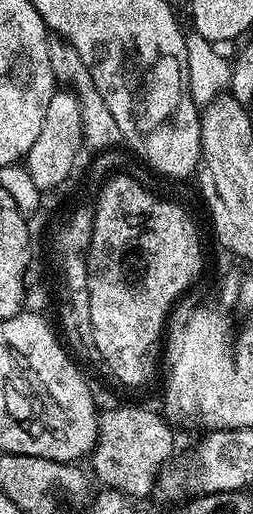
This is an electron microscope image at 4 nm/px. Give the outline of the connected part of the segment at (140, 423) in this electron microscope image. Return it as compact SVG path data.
M109 408L97 417L97 445L93 447L91 461L93 460L92 475L102 481L106 488L114 488L130 498L137 496L148 497L157 484L157 475L162 468L170 463L173 452L173 432L170 421L160 411L152 412L149 408Z

